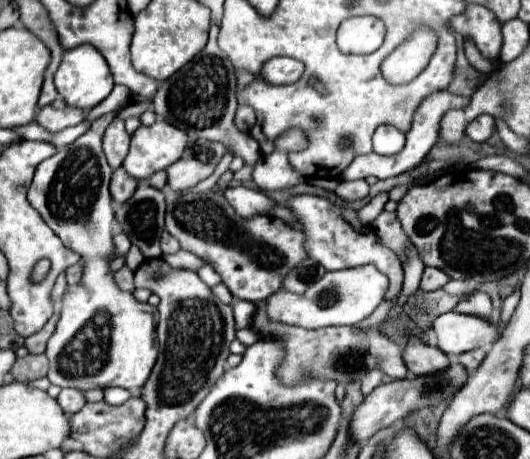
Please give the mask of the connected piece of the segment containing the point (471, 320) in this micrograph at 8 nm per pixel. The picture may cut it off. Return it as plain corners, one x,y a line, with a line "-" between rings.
443,313
435,319
435,345
445,355
465,353
477,347
485,347
497,339
497,321
483,321
463,313

